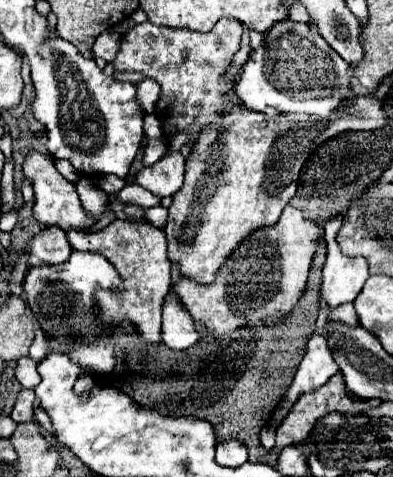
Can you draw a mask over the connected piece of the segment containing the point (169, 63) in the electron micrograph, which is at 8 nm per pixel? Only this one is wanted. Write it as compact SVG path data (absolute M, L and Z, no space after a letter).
M222 18L214 30L206 34L194 30L172 30L144 22L122 36L112 66L116 72L140 72L160 84L162 92L156 102L156 116L162 124L162 132L166 138L186 132L188 144L184 154L188 154L190 146L206 128L220 130L226 110L240 104L240 100L232 98L236 80L224 78L226 68L232 64L232 58L240 48L240 38L242 24L236 18Z

